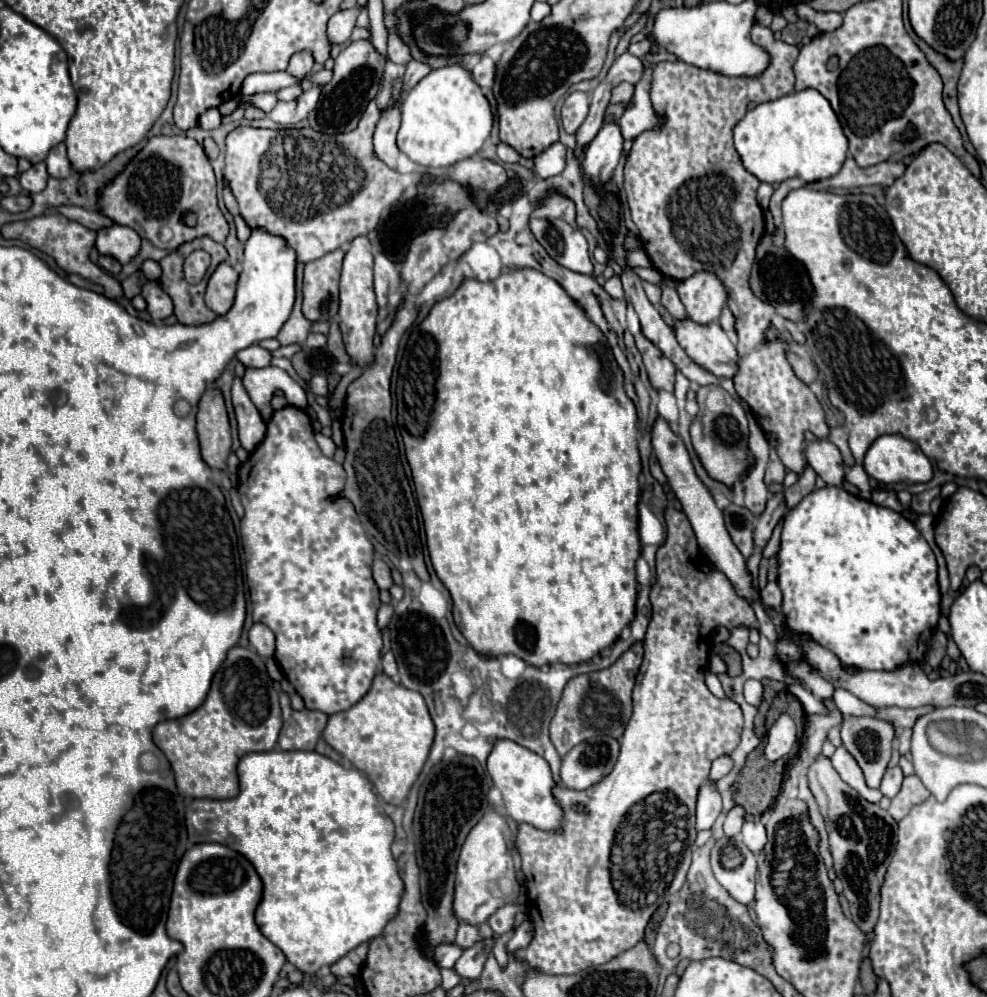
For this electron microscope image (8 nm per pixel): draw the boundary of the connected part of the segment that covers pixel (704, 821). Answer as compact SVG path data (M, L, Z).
M708 781L706 785L700 787L698 793L698 811L696 811L696 829L704 831L704 829L712 829L716 817L720 815L722 809L722 799L716 793L716 787Z

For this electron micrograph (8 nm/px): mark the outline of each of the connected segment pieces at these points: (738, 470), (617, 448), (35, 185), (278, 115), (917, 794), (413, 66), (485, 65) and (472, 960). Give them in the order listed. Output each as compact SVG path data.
M720 385L700 387L696 393L696 401L698 401L700 411L694 417L694 423L690 425L694 451L696 451L702 467L714 481L720 481L728 489L734 489L734 485L738 481L746 479L750 469L756 465L756 457L752 455L750 447L748 447L750 427L748 427L746 411Z
M520 269L520 271L504 271L500 273L498 279L488 281L488 283L480 283L476 279L466 279L454 295L438 301L430 315L416 327L416 331L410 333L408 345L404 349L402 361L398 365L398 377L396 377L396 411L398 411L398 429L402 433L404 439L404 447L406 447L406 459L412 465L412 477L414 477L414 489L416 489L416 497L418 497L418 505L422 511L422 519L424 519L424 529L426 529L426 545L434 571L440 577L440 581L444 583L444 587L450 591L452 597L452 613L454 613L454 621L456 627L462 631L462 635L470 641L472 649L478 655L484 657L500 657L500 655L516 655L522 661L526 661L532 667L544 667L544 665L556 665L556 663L564 663L564 665L576 665L576 663L584 663L584 661L592 661L596 655L600 655L600 651L612 647L616 643L616 639L620 637L622 629L628 627L634 619L634 609L636 609L636 595L638 595L638 581L636 581L636 559L640 557L640 537L638 537L638 495L640 495L640 455L638 455L638 416L637 410L626 397L624 387L622 387L622 371L616 365L610 349L606 343L602 343L602 335L596 329L594 323L590 323L584 315L584 311L566 295L566 291L550 277L546 277L540 271L534 269Z
M36 163L36 165L32 165L26 173L20 173L18 179L20 179L22 189L28 191L30 195L44 191L46 181L48 181L48 169L46 169L46 163Z
M312 85L312 89L304 91L298 99L294 101L278 101L278 105L268 113L268 117L280 125L294 125L298 121L302 121L304 117L308 117L308 113L316 107L318 103L318 95L322 91L322 85Z
M916 775L904 777L902 789L900 789L900 793L892 799L892 805L888 807L888 813L890 813L896 821L900 821L902 817L908 815L908 811L910 811L914 805L922 803L922 801L928 799L928 797L930 797L930 791L924 787L924 783L922 783Z
M410 61L404 73L404 93L408 93L422 77L426 77L432 71L432 67L428 63L422 61Z
M482 57L480 63L472 69L472 77L474 81L482 87L482 89L492 89L494 85L494 75L496 75L496 63L490 57Z
M494 937L490 939L480 939L478 943L474 943L470 949L464 949L464 953L460 955L460 959L454 965L454 971L468 979L468 981L476 981L482 973L482 967L488 959L488 951L494 947Z

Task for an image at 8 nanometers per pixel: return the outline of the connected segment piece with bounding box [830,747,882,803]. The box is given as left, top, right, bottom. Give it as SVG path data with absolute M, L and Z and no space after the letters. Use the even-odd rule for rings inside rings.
M836 747L830 761L832 761L832 767L838 771L838 775L842 777L842 781L846 781L850 787L854 787L864 799L868 799L870 803L878 803L882 799L880 791L866 787L858 763L852 759L852 755L848 755L848 751L844 747Z

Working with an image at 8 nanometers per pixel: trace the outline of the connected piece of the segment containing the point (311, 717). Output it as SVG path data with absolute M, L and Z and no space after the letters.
M274 682L274 688L280 693L280 707L282 707L282 731L280 731L280 739L278 745L282 751L314 751L328 715L324 715L322 711L294 711L290 707L290 699L288 695L281 691L278 682Z

